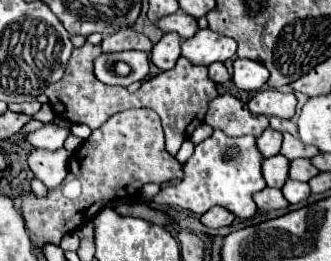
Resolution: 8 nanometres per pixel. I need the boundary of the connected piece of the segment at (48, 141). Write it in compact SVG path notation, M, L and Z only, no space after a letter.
M47 124L42 129L27 134L26 140L34 148L42 148L50 151L56 151L64 146L64 142L70 132L58 126Z

